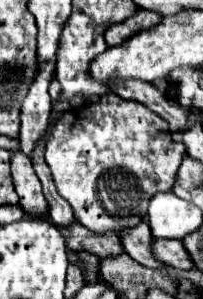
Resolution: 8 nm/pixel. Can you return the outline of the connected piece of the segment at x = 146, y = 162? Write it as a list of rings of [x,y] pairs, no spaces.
[[[107,93],[107,97],[103,95],[99,99],[99,103],[95,105],[79,105],[79,107],[73,107],[69,111],[63,113],[63,117],[53,125],[51,129],[51,135],[47,139],[47,145],[45,145],[45,161],[51,169],[51,175],[53,175],[53,181],[57,185],[57,191],[61,197],[65,197],[71,207],[73,207],[73,213],[75,213],[75,219],[85,225],[87,229],[91,229],[93,233],[119,233],[119,229],[129,229],[129,227],[135,227],[139,225],[145,217],[147,217],[147,205],[151,201],[151,197],[155,193],[165,193],[165,191],[171,191],[173,183],[175,183],[175,173],[181,165],[181,159],[183,159],[183,153],[185,153],[185,145],[183,143],[177,143],[173,141],[171,133],[169,133],[169,125],[167,121],[163,121],[161,117],[157,117],[151,109],[147,109],[145,105],[139,105],[137,101],[125,101],[121,97],[117,97],[115,93]]]

